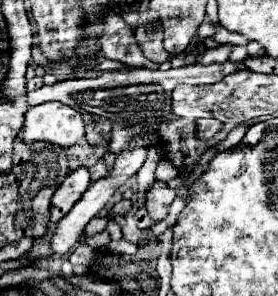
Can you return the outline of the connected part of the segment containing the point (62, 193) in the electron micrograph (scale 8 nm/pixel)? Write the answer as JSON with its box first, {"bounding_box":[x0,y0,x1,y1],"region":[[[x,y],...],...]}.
{"bounding_box":[50,167,90,225],"region":[[[80,167],[76,171],[70,171],[64,183],[56,189],[52,195],[52,207],[50,207],[50,223],[56,225],[58,219],[62,219],[70,207],[82,197],[82,193],[90,185],[90,173],[86,167]]]}

